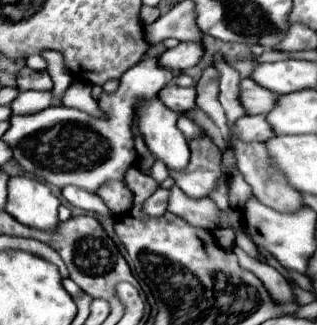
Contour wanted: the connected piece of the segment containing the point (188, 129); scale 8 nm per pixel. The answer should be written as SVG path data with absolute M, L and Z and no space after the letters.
M181 114L181 116L179 116L177 126L179 126L179 130L183 132L183 136L185 136L185 140L187 140L187 142L189 142L189 140L195 140L195 138L203 138L203 136L205 136L205 130L203 130L195 120L187 118L185 114Z

